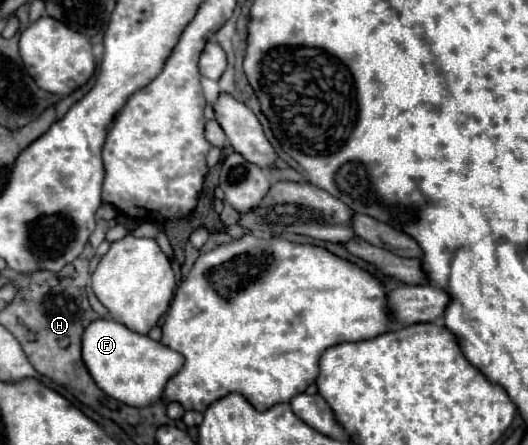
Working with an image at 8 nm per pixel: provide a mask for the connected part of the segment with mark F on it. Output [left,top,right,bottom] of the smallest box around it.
[82,320,184,408]

